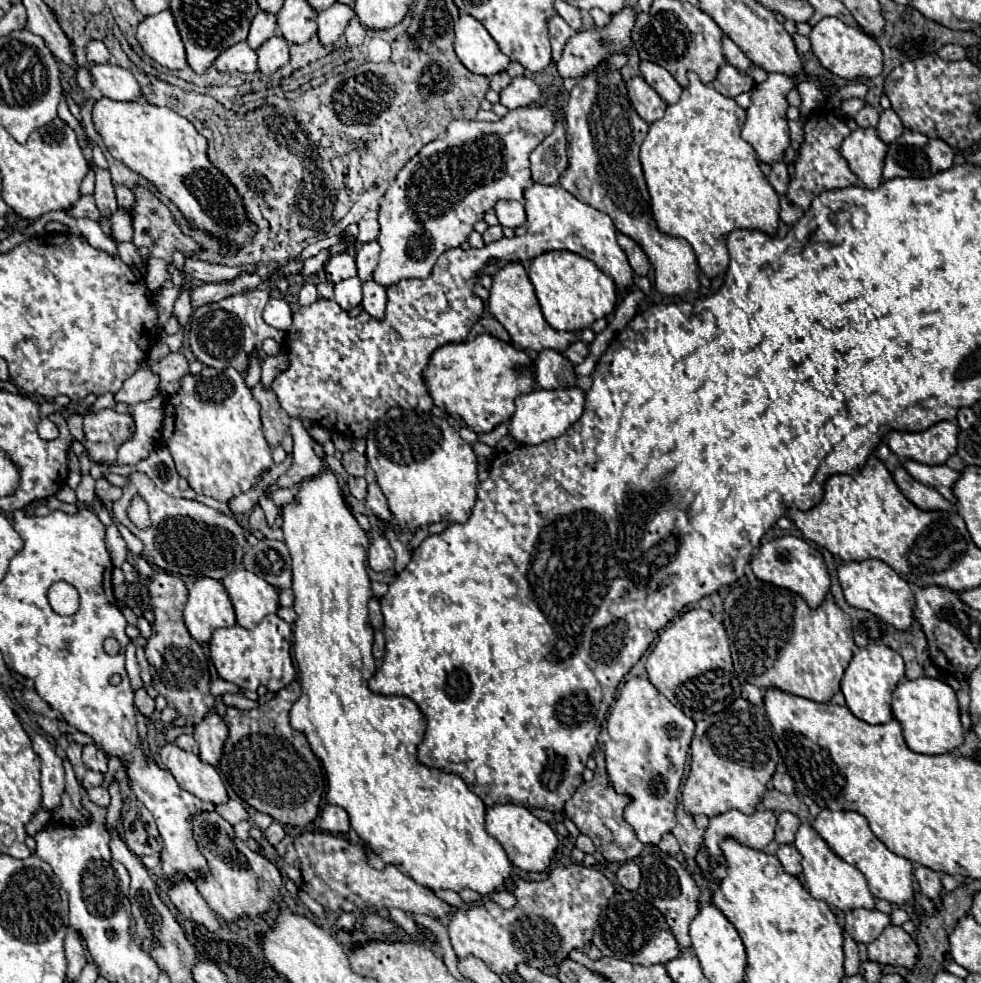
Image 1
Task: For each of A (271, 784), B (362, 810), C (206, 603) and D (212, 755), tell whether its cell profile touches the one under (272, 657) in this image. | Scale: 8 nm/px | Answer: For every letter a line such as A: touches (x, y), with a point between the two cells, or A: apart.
A: touches (286, 685)
B: touches (292, 653)
C: touches (217, 629)
D: apart

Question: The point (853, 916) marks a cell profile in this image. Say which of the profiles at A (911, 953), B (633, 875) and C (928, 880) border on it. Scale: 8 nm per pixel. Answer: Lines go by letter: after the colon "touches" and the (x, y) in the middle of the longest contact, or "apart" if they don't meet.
A: touches (879, 935)
B: apart
C: apart

